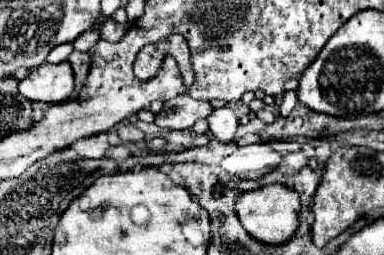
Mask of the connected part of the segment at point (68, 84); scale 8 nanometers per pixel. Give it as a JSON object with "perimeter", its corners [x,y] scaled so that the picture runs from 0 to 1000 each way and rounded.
{"perimeter":[[[182,243],[109,251],[73,282],[63,314],[47,322],[47,361],[78,400],[130,400],[151,408],[182,384],[193,353],[193,290]]]}

